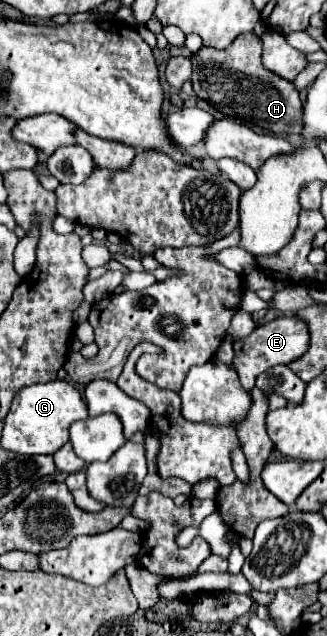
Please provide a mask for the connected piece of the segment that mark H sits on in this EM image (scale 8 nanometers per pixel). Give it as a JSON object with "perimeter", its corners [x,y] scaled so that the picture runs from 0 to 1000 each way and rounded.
{"perimeter":[[[774,50],[719,60],[688,79],[621,72],[584,88],[584,132],[596,148],[719,192],[835,211],[920,211],[920,157],[896,129],[804,104],[804,66]]]}

